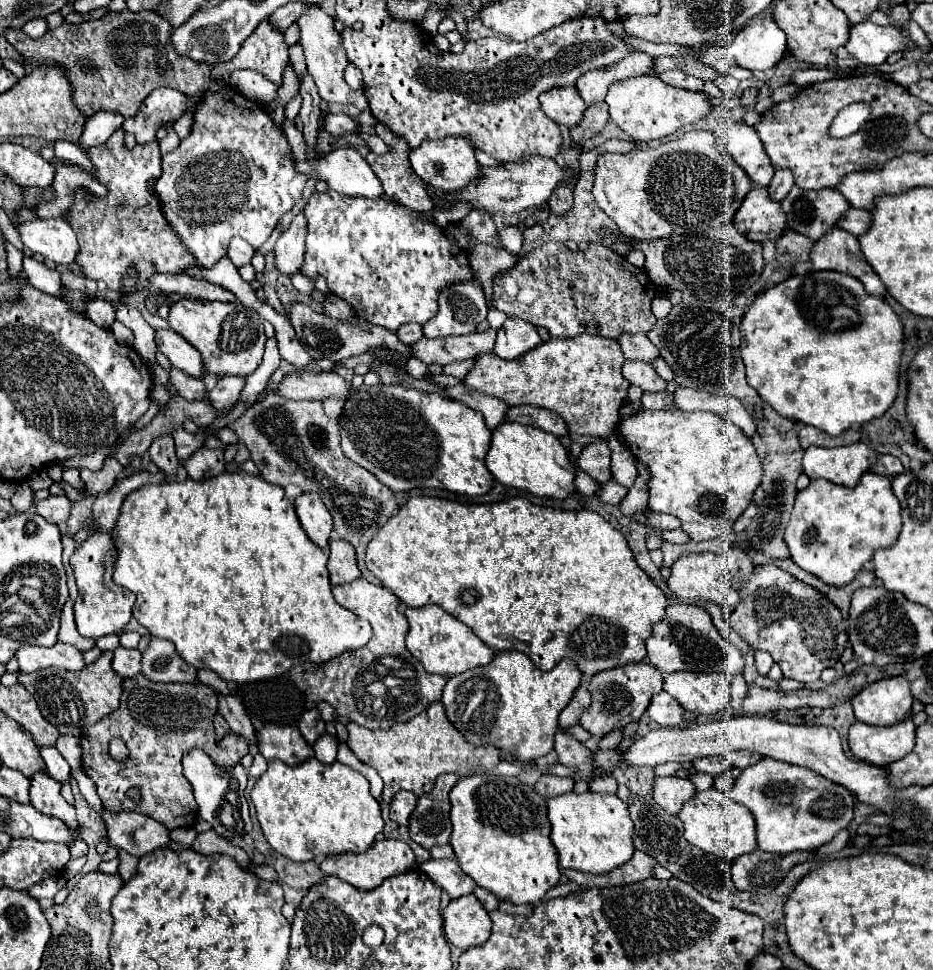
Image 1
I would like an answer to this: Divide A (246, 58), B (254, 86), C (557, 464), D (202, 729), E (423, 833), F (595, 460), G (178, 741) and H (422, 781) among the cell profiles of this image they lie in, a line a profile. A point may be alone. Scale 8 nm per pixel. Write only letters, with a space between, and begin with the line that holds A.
A
B
C
D G
E
F
H

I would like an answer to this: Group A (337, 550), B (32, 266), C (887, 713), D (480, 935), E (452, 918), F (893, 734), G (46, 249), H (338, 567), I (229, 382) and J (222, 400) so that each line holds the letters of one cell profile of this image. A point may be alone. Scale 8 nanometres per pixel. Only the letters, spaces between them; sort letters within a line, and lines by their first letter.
A H
B
C
D E
F
G
I J

